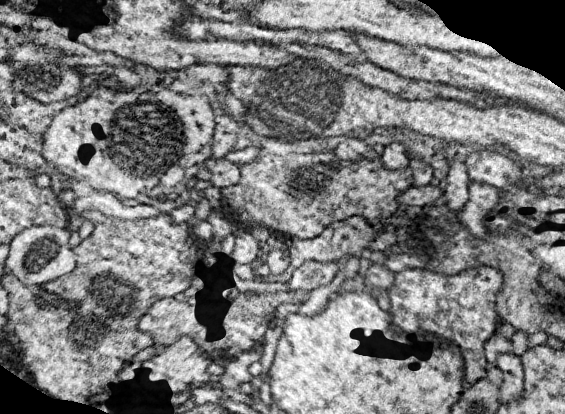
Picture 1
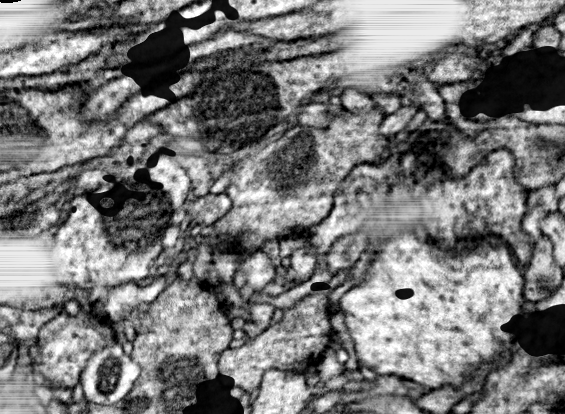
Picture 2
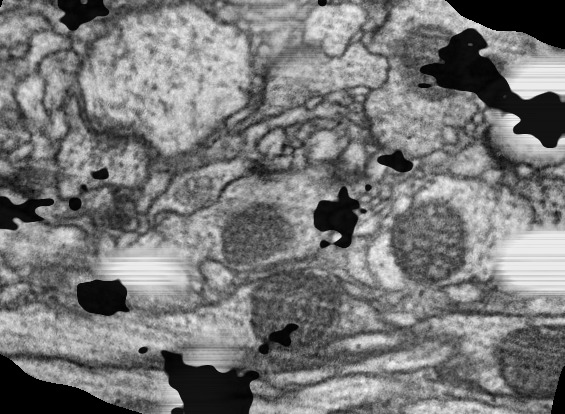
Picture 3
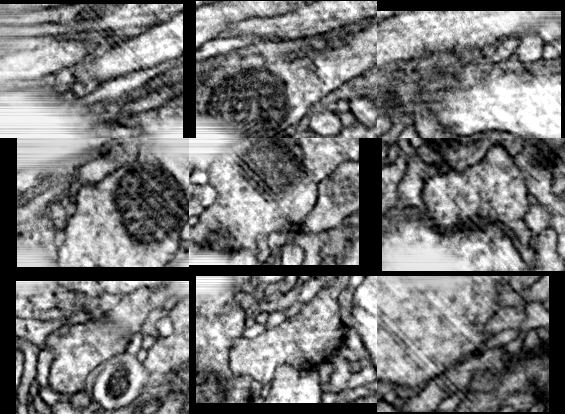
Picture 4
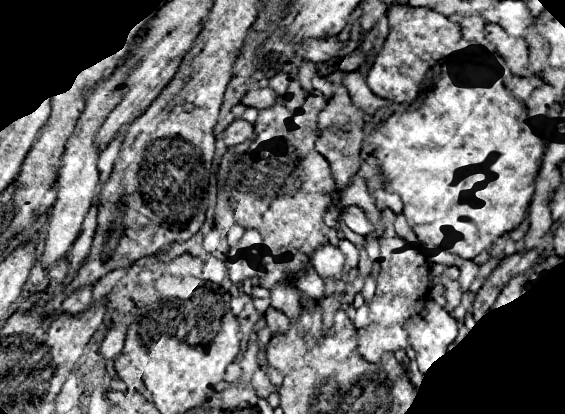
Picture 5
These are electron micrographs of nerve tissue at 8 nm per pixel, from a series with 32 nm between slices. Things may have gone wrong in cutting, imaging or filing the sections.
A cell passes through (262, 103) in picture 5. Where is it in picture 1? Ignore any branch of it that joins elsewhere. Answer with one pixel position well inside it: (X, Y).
(394, 159)

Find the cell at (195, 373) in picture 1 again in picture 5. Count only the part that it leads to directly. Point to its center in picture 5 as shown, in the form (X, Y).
(431, 331)

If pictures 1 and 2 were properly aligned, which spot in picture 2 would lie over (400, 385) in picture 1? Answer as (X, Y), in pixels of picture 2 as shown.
(464, 298)

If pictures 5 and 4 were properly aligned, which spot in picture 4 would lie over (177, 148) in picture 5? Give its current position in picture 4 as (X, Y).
(274, 92)

